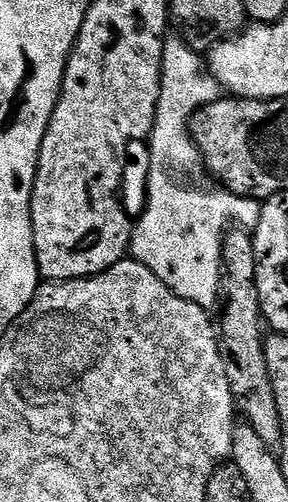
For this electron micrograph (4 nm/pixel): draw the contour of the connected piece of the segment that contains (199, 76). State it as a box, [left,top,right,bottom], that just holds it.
[131,37,261,312]

